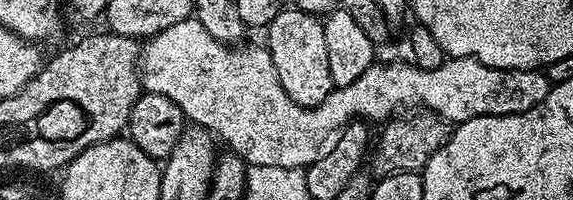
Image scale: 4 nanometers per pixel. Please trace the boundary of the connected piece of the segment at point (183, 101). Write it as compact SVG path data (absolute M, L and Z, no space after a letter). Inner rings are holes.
M192 16L183 23L175 23L175 27L167 27L167 31L159 31L159 35L148 38L141 45L141 60L139 62L139 72L141 75L141 88L146 93L154 93L155 95L167 95L167 99L171 99L171 103L178 105L186 118L194 126L200 127L212 133L214 138L226 141L228 152L239 154L245 161L246 166L262 165L263 167L287 167L288 169L305 169L311 163L315 163L323 155L327 155L327 151L331 151L331 147L335 147L335 143L339 141L339 135L349 126L351 121L358 119L366 123L384 123L394 115L400 114L406 107L420 107L422 110L437 114L447 122L460 123L462 121L470 121L476 117L502 117L503 115L515 115L523 111L531 111L531 107L535 107L539 103L543 103L543 99L547 99L551 88L551 82L541 69L496 69L495 67L487 67L483 63L479 63L474 57L455 57L446 59L443 67L435 67L435 71L423 71L419 66L405 61L389 61L386 65L375 63L371 67L367 67L367 71L363 71L363 75L359 75L359 79L355 79L355 83L347 83L346 85L335 87L331 91L331 95L327 95L327 99L323 103L319 103L314 109L305 109L299 103L295 103L291 99L291 95L287 95L287 91L283 91L283 83L279 83L279 75L275 72L275 63L271 63L271 55L268 48L257 45L246 44L244 47L233 47L219 43L219 39L213 39L211 35L207 35L207 30L203 28L203 23L199 23L196 17Z

